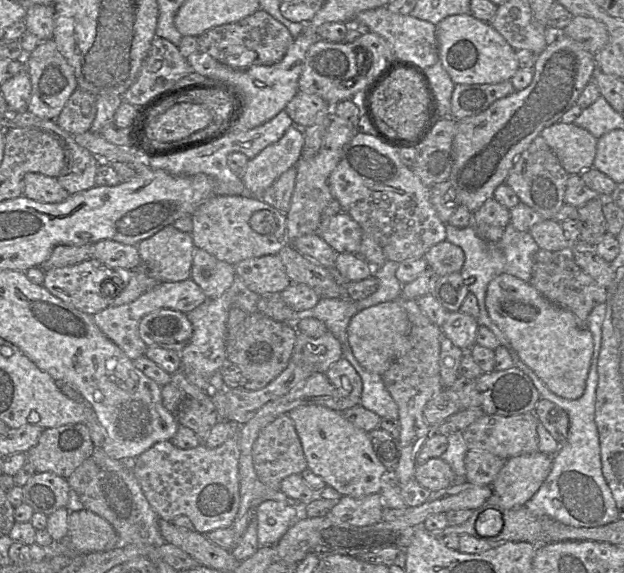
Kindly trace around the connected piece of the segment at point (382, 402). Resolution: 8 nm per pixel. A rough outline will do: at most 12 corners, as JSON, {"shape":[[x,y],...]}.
{"shape":[[349,342],[342,347],[362,379],[359,404],[381,418],[398,419],[398,406],[381,375],[366,371]]}

